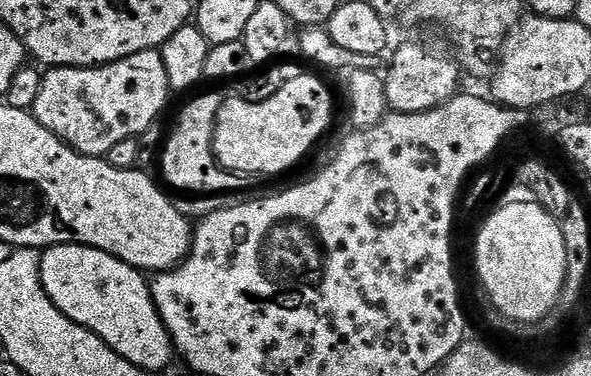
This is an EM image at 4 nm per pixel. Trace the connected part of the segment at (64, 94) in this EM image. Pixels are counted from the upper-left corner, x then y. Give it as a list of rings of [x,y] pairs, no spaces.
[[[160,50],[144,51],[143,53],[131,53],[131,57],[123,57],[114,63],[102,63],[96,67],[55,67],[46,70],[43,74],[43,85],[39,89],[39,97],[35,97],[35,105],[32,112],[43,126],[51,129],[51,133],[58,135],[68,147],[75,148],[80,155],[105,157],[108,156],[111,149],[115,149],[115,145],[119,145],[119,141],[127,141],[128,139],[144,136],[144,131],[160,117],[161,110],[168,105],[169,98],[171,98],[171,92],[167,81],[167,68],[163,66],[163,57]]]

